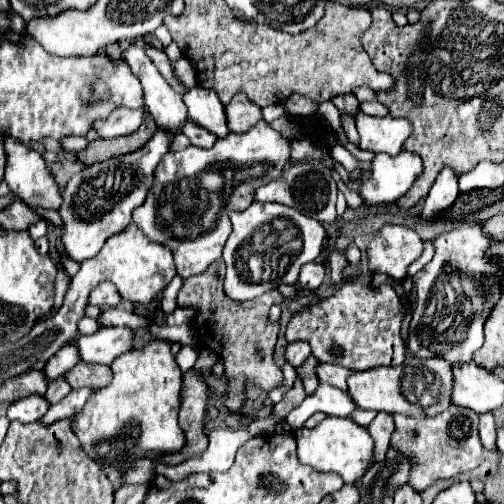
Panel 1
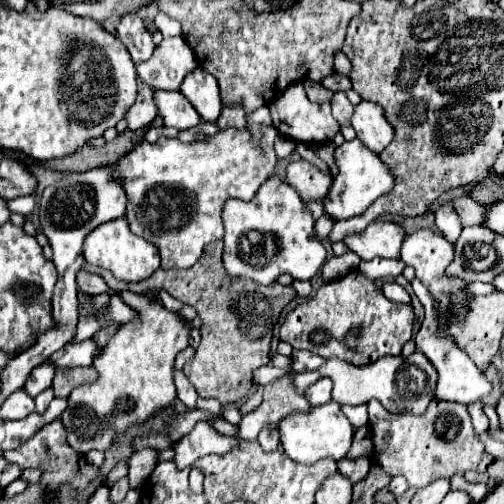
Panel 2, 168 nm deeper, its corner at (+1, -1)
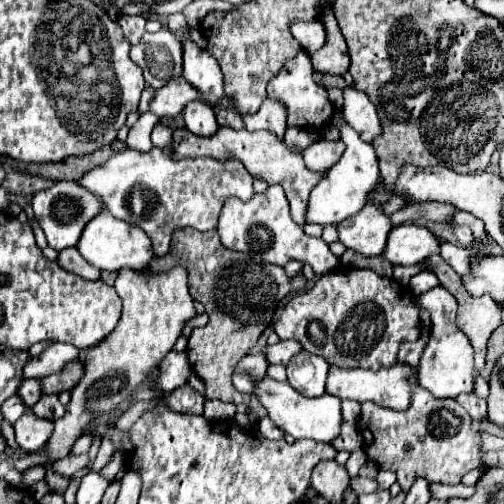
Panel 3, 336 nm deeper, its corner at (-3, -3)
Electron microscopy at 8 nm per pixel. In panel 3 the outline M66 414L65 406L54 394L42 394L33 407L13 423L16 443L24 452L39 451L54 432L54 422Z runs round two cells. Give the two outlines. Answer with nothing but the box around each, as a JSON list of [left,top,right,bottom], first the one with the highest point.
[[31,394,66,422],[13,408,54,452]]

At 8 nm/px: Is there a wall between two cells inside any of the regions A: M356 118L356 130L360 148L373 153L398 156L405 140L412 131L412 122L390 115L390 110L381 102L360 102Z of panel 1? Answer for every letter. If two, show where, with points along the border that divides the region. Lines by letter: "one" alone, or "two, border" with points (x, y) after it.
A: two, border (360, 111), (370, 115), (389, 115)

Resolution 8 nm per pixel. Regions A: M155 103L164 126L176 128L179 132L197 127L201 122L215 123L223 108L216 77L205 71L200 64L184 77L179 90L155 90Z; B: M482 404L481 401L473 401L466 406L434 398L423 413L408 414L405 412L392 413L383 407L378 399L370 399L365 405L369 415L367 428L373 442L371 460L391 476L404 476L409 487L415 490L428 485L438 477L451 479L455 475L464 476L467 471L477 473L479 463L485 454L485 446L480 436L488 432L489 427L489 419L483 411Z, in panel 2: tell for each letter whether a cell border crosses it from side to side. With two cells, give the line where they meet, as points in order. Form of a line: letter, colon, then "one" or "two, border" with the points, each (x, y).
A: two, border (179, 90), (192, 106), (203, 121)
B: two, border (467, 406), (466, 409), (471, 425), (479, 436)

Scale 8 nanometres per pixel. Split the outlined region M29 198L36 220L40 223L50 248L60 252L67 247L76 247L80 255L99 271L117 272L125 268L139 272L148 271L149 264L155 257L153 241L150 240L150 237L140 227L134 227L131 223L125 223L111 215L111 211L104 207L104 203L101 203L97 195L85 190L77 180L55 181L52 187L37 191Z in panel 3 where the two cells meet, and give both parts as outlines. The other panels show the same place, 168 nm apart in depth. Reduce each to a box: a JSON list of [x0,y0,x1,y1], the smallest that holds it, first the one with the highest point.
[[29,180,105,252],[76,208,154,271]]

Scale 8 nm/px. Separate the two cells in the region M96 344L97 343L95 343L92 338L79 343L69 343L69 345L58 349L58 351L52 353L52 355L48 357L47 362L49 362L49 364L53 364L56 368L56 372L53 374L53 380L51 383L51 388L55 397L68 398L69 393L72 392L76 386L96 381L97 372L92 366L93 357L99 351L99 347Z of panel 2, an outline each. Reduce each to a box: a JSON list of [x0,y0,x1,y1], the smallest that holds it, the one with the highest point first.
[[47,339,99,368],[51,366,97,398]]

